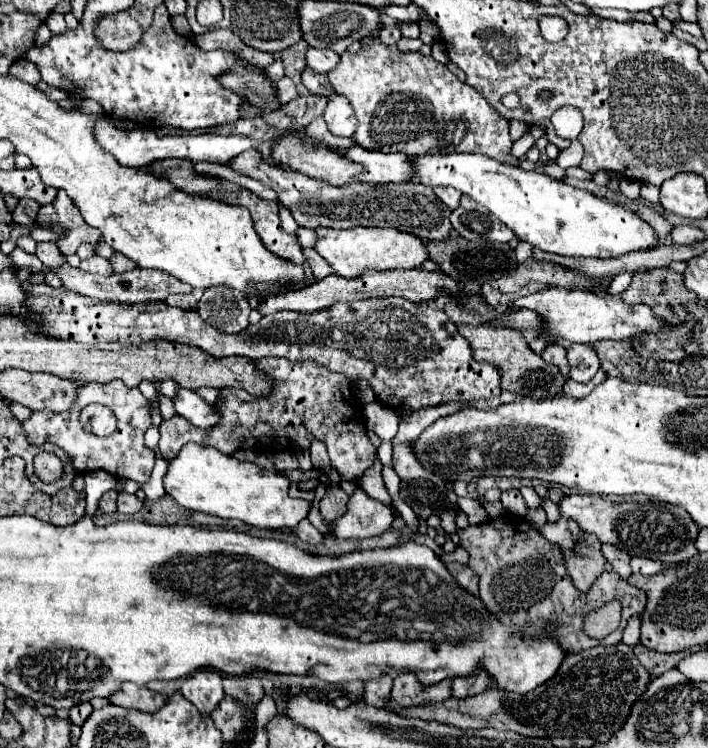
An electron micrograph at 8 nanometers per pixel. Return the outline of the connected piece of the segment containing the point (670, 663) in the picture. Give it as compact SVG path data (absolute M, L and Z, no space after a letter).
M640 643L634 647L634 651L644 651L643 654L638 654L637 658L640 663L648 669L650 677L658 677L660 673L676 667L676 663L690 653L690 651L680 651L680 653L664 655L664 653L656 653L656 651L650 651L650 649L646 649L646 647L640 647Z

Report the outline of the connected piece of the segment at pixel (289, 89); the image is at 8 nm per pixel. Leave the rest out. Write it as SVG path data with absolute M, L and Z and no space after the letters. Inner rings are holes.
M282 77L280 81L276 81L276 91L280 95L280 101L286 105L288 101L298 99L298 87L294 85L294 81L290 77Z

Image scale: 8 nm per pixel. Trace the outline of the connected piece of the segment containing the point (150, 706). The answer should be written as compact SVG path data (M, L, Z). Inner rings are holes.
M124 683L114 695L110 695L110 703L126 707L126 709L138 709L146 713L156 713L164 703L166 695L150 691L148 687L140 687L134 683Z

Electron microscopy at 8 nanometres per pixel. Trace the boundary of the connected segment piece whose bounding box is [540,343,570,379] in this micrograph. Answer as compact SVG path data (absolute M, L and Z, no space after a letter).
M548 343L540 357L542 357L544 361L556 365L556 367L560 369L560 373L562 373L564 379L570 379L570 367L568 367L568 359L566 359L566 349L564 349L562 345L558 345L558 343Z

